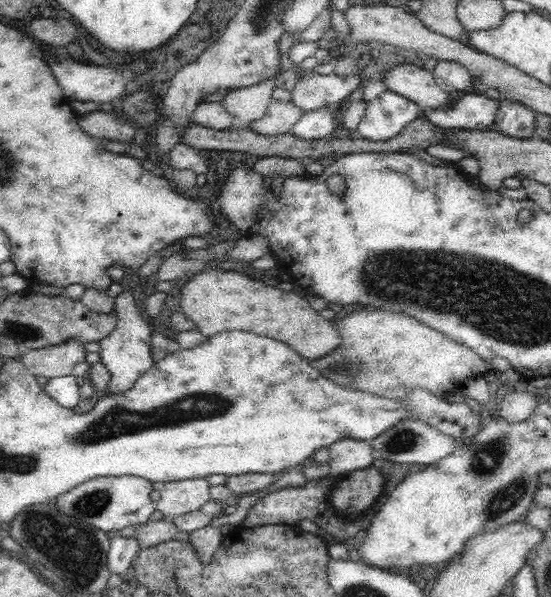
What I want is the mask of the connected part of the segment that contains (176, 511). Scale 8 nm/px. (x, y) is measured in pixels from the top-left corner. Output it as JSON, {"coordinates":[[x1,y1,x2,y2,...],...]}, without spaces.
{"coordinates":[[184,478,166,482,160,491,160,499,155,502,155,510,171,521,188,513,193,513,211,500,211,485,206,478]]}

